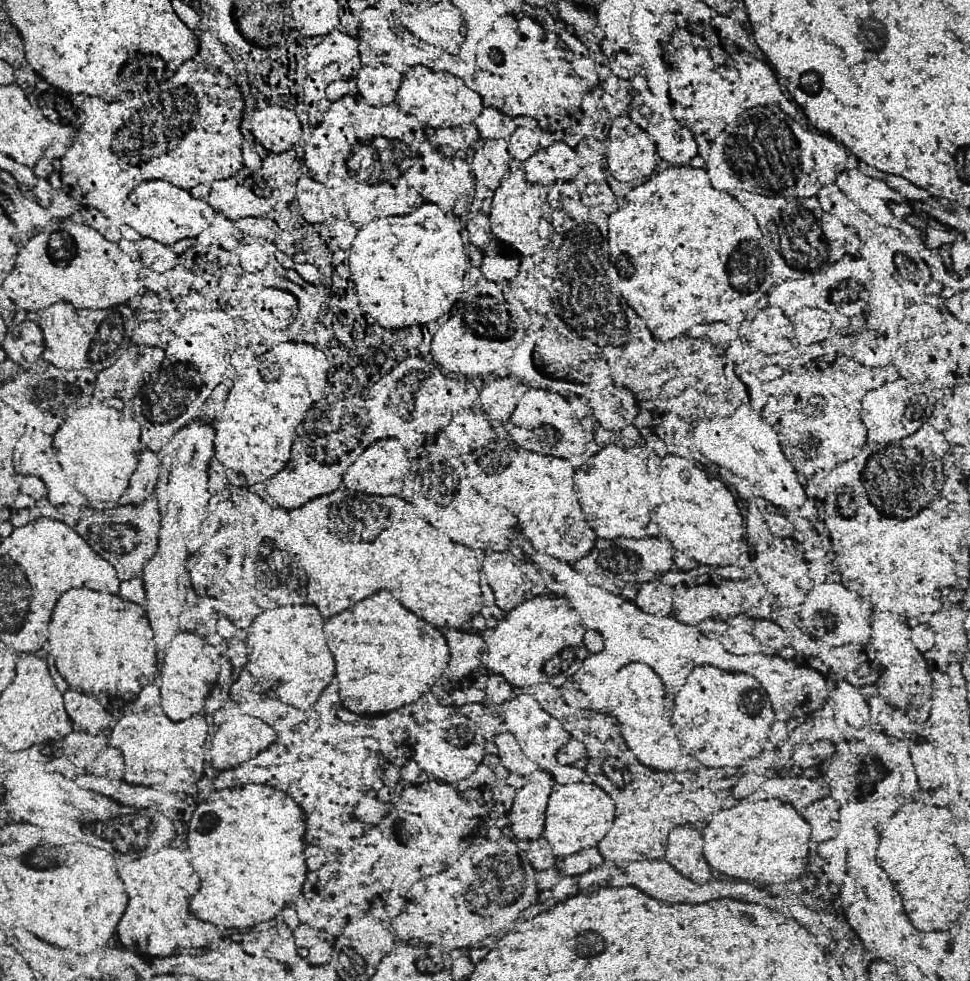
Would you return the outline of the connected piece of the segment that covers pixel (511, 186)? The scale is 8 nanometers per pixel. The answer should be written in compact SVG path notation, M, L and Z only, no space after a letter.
M515 171L503 179L495 193L491 211L491 235L499 245L503 245L505 249L513 251L519 257L539 255L539 251L545 251L549 247L553 227L550 207L543 204L548 203L543 187L545 186L527 183L523 171Z

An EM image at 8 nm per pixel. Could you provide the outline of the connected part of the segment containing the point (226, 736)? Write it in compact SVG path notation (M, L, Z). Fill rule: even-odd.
M233 715L213 737L211 763L217 771L239 767L265 751L275 739L277 733L267 723L245 715Z

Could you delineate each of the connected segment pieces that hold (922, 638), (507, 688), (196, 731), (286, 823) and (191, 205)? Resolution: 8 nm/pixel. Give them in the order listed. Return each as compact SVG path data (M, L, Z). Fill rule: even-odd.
M917 625L917 627L913 627L911 629L911 639L909 639L909 643L911 643L911 647L915 647L919 653L925 653L925 651L929 651L935 643L933 643L933 631L927 627L927 625Z
M491 673L491 675L489 675L487 689L485 689L485 695L487 695L489 703L499 705L499 703L503 703L505 699L509 699L509 695L511 695L511 685L509 685L501 675Z
M151 683L139 691L139 695L129 705L127 713L113 727L109 745L117 747L125 759L125 781L135 785L145 785L155 791L165 793L185 793L203 775L205 765L205 739L207 723L203 715L193 715L191 719L171 721L159 705L159 691Z
M257 783L213 793L195 809L187 829L185 859L201 879L201 887L189 903L191 913L211 925L237 929L255 927L277 917L287 905L295 907L301 895L301 887L307 879L303 851L303 813L287 793Z
M145 181L125 199L121 223L133 227L141 237L151 237L159 243L171 245L185 237L197 237L211 223L213 215L215 211L205 201L191 197L187 191L167 181Z

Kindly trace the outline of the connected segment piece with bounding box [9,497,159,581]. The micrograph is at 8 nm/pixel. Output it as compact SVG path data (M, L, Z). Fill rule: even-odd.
M155 497L147 499L139 505L121 505L121 503L107 503L101 509L95 507L75 507L75 505L59 505L59 507L29 507L15 511L9 523L13 527L23 527L33 519L39 517L51 517L67 527L71 527L91 551L95 551L99 557L109 561L119 581L127 581L133 577L141 577L143 567L153 559L157 551L157 531L159 531L159 513Z

